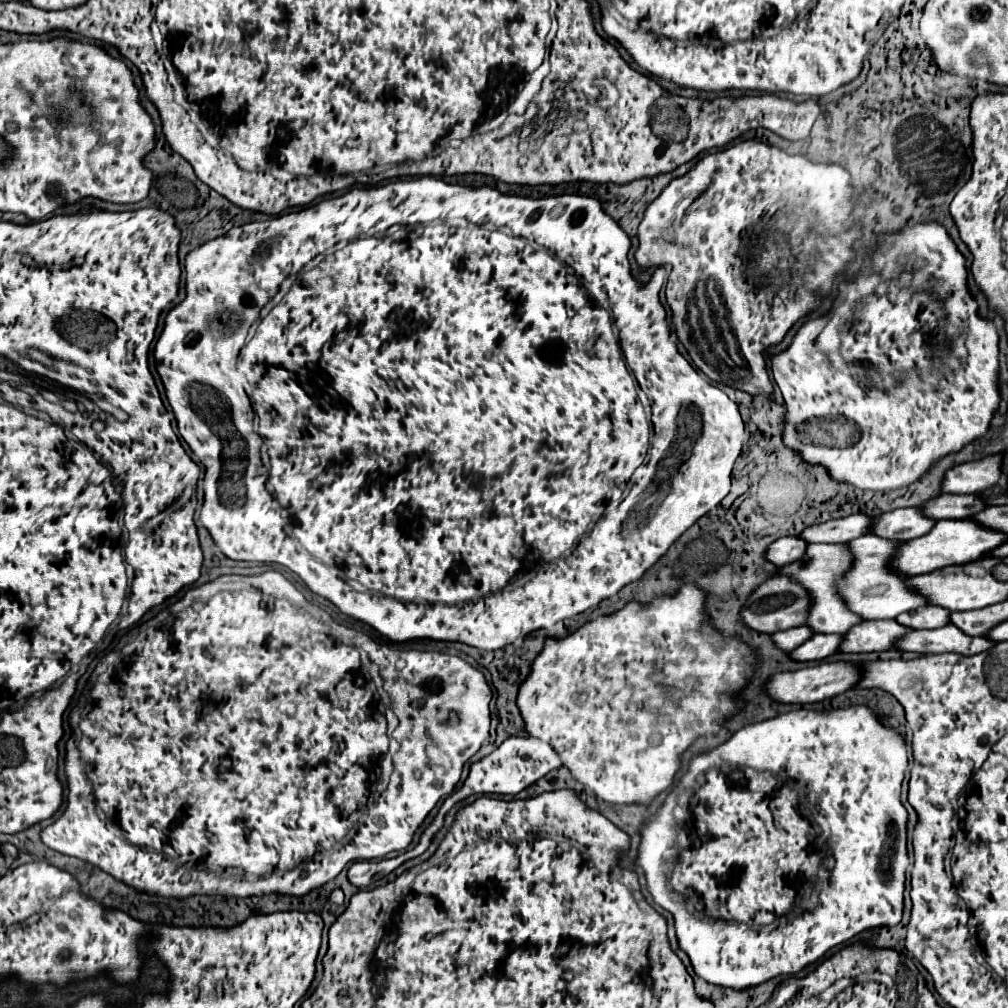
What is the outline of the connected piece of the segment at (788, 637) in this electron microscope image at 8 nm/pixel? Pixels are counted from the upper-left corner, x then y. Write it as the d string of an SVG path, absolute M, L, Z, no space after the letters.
M798 626L798 628L790 628L786 632L774 632L774 634L770 634L774 646L778 646L784 652L794 650L796 646L800 646L810 636L812 634L810 634L810 630L806 630L806 626Z

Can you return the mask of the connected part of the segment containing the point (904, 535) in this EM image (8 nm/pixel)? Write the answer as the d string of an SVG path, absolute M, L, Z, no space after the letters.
M900 508L892 510L888 514L880 514L872 520L868 534L886 538L886 540L914 540L918 536L924 536L934 526L934 520L924 518L920 508Z

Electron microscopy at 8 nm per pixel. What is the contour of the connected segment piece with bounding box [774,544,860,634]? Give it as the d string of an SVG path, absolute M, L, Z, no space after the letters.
M814 544L814 546L806 548L806 552L802 554L800 560L778 568L774 574L776 578L788 576L806 590L806 594L810 598L806 626L814 634L844 634L846 630L850 630L850 626L856 626L860 622L860 618L854 618L854 614L850 614L850 610L846 610L846 606L842 606L842 602L838 602L838 594L834 594L834 588L832 588L834 578L838 578L838 574L842 574L842 570L846 568L846 562L850 562L850 554L846 554L846 544L842 544L842 546Z

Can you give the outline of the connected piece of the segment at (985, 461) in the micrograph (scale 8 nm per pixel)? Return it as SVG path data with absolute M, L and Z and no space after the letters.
M982 458L978 462L956 464L944 474L940 492L976 494L1000 478L1000 458Z

